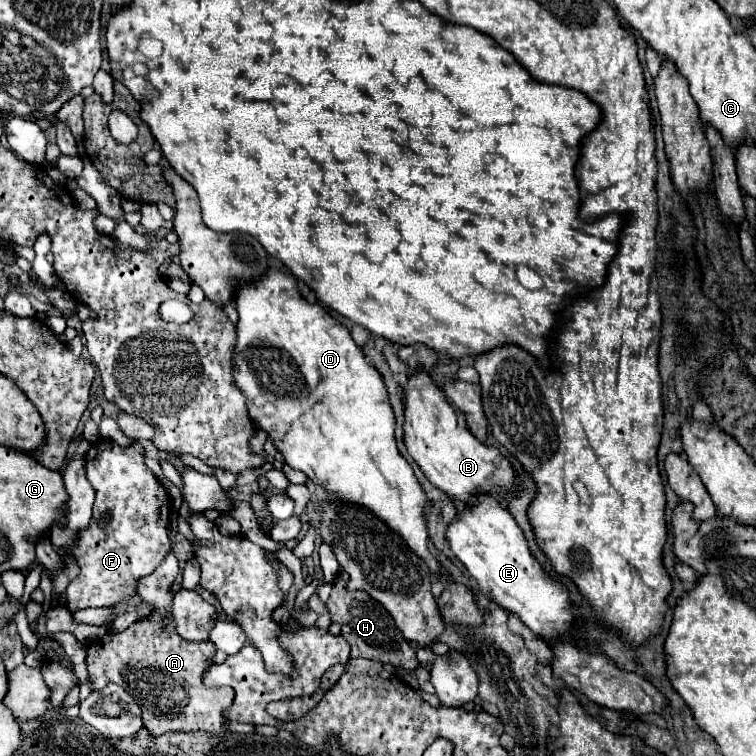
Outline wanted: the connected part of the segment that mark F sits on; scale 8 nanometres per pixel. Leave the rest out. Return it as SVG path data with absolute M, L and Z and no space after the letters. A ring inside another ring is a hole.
M99 439L91 443L91 449L85 455L87 461L87 479L97 491L97 499L93 505L91 523L77 533L75 547L71 547L71 555L79 565L79 575L67 585L67 609L71 613L85 607L111 607L131 599L137 593L137 581L149 573L167 557L171 551L169 541L169 521L171 521L171 499L161 481L149 471L145 465L145 451L139 441L129 447L117 445L113 439Z

